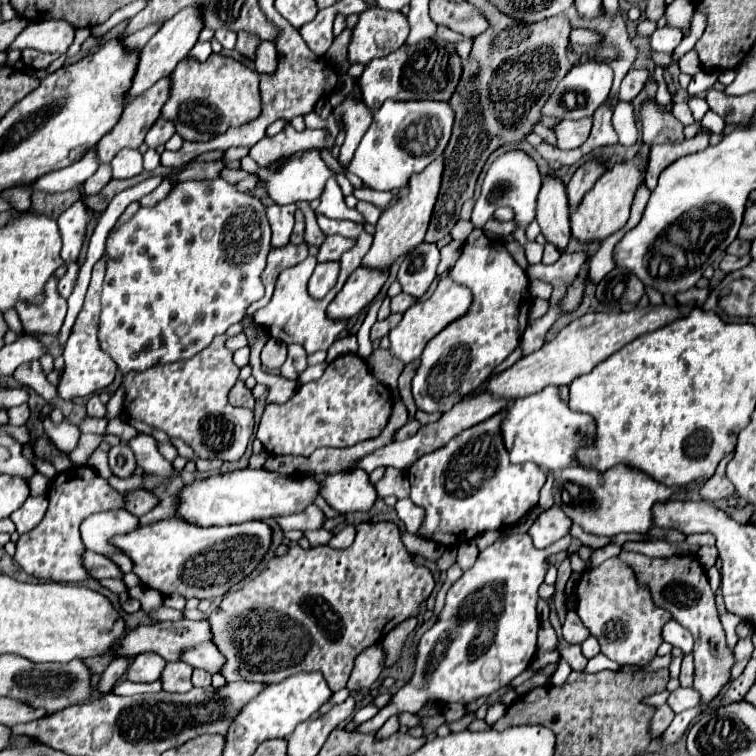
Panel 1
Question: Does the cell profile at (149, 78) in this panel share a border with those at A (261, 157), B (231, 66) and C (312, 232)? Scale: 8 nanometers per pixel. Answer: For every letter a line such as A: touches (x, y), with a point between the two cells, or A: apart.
A: apart
B: touches (176, 65)
C: apart

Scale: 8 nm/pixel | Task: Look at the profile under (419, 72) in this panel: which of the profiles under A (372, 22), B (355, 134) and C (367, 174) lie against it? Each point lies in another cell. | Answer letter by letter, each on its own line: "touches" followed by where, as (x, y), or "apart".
A: touches (387, 54)
B: touches (367, 106)
C: touches (409, 100)

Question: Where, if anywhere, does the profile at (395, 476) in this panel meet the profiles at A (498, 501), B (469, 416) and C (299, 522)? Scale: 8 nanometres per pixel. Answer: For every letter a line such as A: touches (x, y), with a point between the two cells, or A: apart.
A: touches (408, 482)
B: touches (396, 468)
C: apart

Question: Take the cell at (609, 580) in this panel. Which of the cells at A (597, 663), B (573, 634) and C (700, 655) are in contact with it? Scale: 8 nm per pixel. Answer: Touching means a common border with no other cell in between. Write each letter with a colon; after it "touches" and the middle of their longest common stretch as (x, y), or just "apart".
A: touches (610, 659)
B: touches (582, 622)
C: touches (646, 586)

